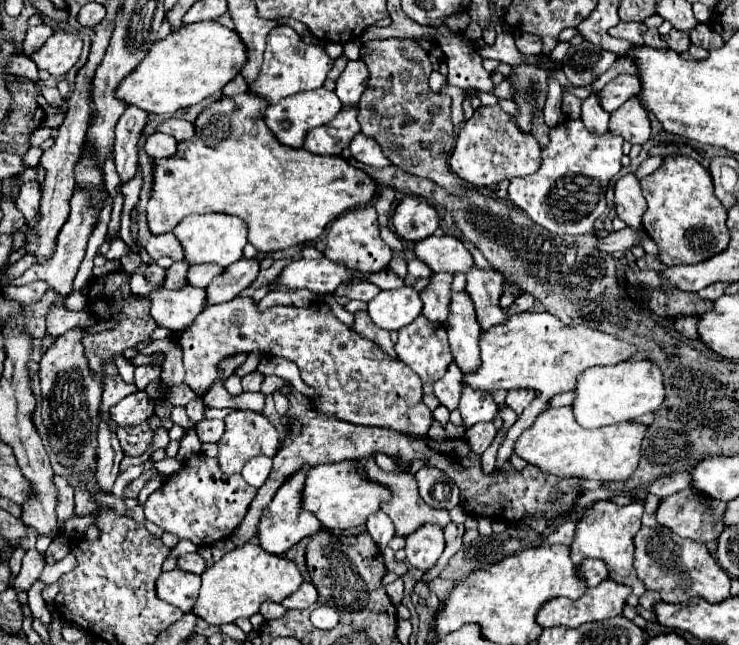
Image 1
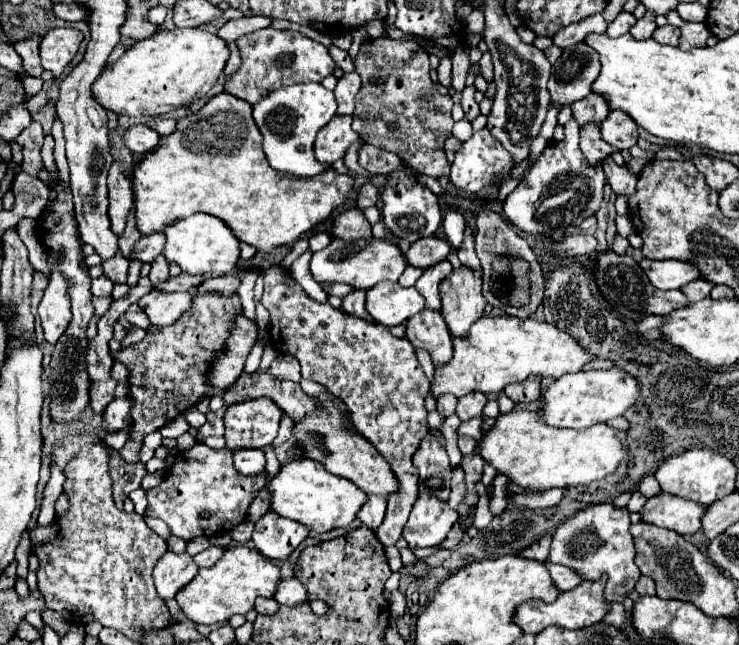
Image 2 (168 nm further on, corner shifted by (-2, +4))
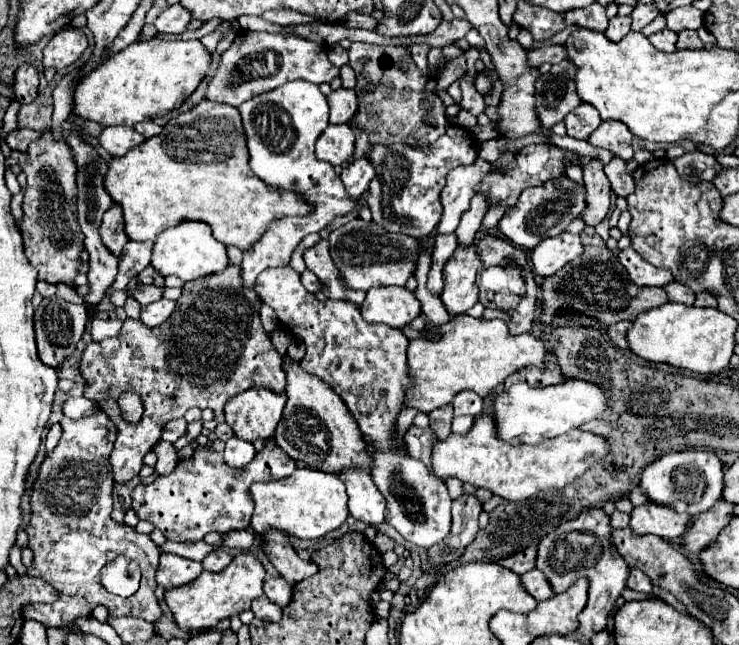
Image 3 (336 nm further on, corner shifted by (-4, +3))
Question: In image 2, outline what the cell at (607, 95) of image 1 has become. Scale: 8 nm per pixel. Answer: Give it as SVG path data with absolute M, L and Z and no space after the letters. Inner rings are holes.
M589 94L587 98L573 102L571 112L573 112L573 118L579 122L579 126L585 126L589 122L601 124L609 114L609 106L605 98L601 98L599 94Z

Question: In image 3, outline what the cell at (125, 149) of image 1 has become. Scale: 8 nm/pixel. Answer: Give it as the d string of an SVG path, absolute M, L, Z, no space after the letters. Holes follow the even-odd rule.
M113 203L113 207L109 207L107 213L103 215L101 237L103 237L103 243L107 245L107 249L119 257L125 243L129 241L125 227L123 227L123 209L119 207L119 203Z

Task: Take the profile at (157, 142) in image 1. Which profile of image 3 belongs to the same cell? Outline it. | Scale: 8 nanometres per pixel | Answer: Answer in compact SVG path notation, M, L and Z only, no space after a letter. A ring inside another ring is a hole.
M119 125L119 127L105 127L101 133L101 145L115 157L125 155L127 151L131 151L133 147L139 147L141 143L145 143L145 135L137 133L133 127L127 125Z

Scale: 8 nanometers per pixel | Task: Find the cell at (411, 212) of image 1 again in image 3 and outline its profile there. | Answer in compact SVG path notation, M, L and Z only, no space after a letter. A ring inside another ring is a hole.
M447 125L447 133L429 147L373 145L367 153L367 159L377 167L377 177L371 181L367 195L373 221L391 233L405 233L415 239L431 235L443 215L439 193L445 187L447 173L463 163L473 163L477 157L475 141L465 135L471 133L459 125Z

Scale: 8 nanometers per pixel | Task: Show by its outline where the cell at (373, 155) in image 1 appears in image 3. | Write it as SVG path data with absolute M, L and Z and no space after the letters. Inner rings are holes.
M365 157L351 161L351 165L341 171L341 181L347 189L347 195L353 199L363 197L363 193L369 189L369 183L373 177L375 177L375 167Z

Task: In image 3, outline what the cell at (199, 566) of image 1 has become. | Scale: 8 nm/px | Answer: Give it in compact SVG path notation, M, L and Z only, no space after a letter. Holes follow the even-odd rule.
M215 549L215 551L211 551L205 559L203 559L203 569L207 569L207 571L213 571L213 573L217 573L217 571L223 571L229 563L231 563L231 555L229 553L225 553L223 549Z

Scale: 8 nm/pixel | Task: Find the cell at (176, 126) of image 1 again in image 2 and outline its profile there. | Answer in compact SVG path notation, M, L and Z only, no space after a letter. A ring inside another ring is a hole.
M155 118L153 120L153 130L159 132L161 136L171 134L175 130L175 120L171 120L171 118Z

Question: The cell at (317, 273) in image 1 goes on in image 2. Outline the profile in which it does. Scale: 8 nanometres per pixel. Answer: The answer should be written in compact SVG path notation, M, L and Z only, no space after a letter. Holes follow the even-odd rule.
M333 238L325 250L315 252L311 258L311 274L319 284L343 282L357 290L369 290L371 286L375 286L377 282L383 282L383 280L397 282L399 276L403 274L405 266L407 266L407 262L405 262L401 250L397 248L397 244L391 240L379 240L379 238L369 238L369 240L363 238L357 242Z

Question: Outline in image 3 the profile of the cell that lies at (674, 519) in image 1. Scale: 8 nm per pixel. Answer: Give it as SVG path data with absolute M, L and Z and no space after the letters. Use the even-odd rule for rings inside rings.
M653 501L639 505L631 511L631 529L639 535L659 535L665 541L679 539L691 523L691 515L677 513L667 505L657 505Z

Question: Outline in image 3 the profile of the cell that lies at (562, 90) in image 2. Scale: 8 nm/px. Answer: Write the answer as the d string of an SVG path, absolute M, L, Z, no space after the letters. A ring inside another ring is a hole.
M563 59L545 73L537 85L537 111L543 127L553 127L563 121L567 113L579 107L581 99L575 87L575 75L579 67L571 59Z

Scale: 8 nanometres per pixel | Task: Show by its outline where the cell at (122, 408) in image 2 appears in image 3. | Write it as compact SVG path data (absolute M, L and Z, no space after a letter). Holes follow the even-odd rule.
M97 411L97 413L83 417L83 419L77 419L77 421L65 417L61 421L61 427L63 427L63 435L59 439L59 445L55 447L53 453L49 453L45 457L41 471L39 471L39 477L37 477L37 483L33 485L31 521L29 521L29 527L25 529L29 535L29 549L35 555L31 567L27 569L27 575L45 579L49 585L53 585L57 589L59 597L55 603L51 604L25 605L23 615L25 615L25 619L35 619L47 627L65 627L65 625L75 623L81 617L89 617L97 605L103 605L103 607L107 607L111 617L131 615L131 617L141 617L145 621L155 623L163 615L159 601L155 597L155 587L157 587L155 571L159 565L161 549L149 535L135 531L135 527L131 527L131 525L117 523L111 517L111 511L113 511L113 475L111 475L111 467L109 467L109 455L113 451L113 445L115 445L119 431L105 411ZM119 555L125 555L127 559L137 561L141 567L141 573L143 573L141 587L131 597L113 595L101 583L101 569L109 561L115 561Z

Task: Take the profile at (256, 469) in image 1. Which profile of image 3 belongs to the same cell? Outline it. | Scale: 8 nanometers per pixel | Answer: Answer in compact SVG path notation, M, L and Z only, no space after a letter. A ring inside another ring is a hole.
M231 437L223 451L223 457L225 457L227 465L231 465L231 467L245 467L247 463L253 461L255 455L257 455L255 447L239 437Z

